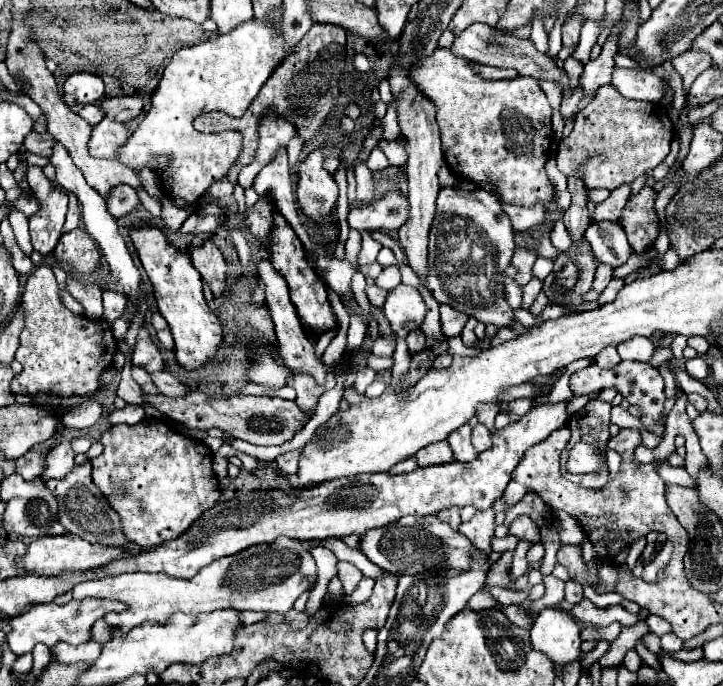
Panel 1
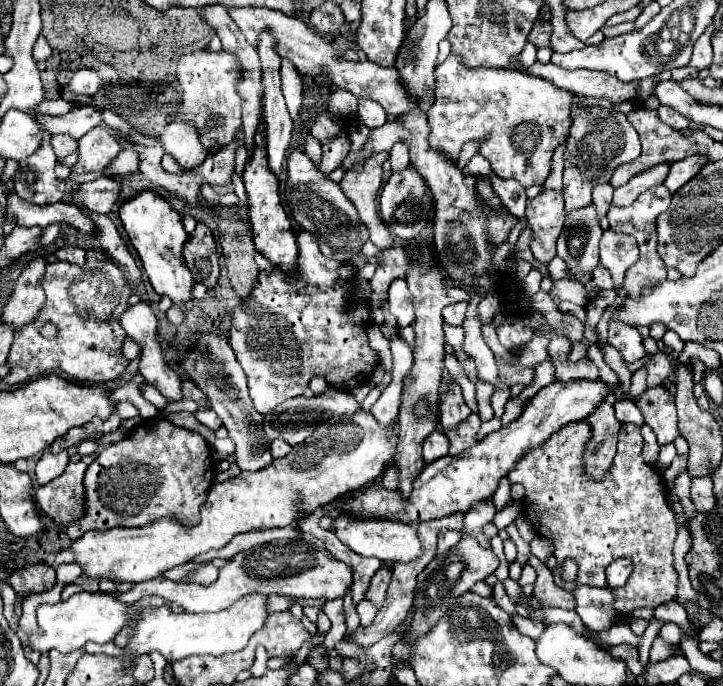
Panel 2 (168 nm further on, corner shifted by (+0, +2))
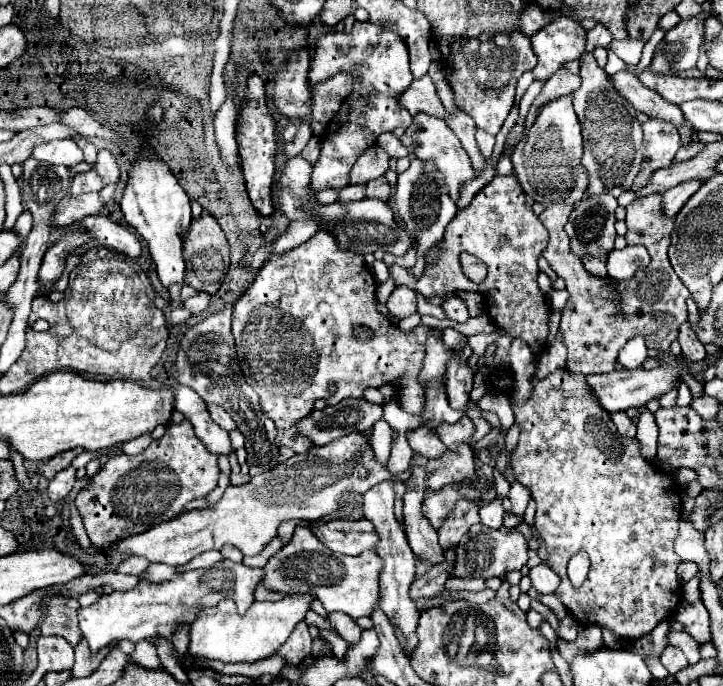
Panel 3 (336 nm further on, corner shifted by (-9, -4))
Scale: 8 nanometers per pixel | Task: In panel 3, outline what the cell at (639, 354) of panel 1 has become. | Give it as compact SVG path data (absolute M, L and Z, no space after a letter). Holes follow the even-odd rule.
M643 337L639 339L631 339L631 343L627 343L621 351L617 361L625 367L625 369L637 369L641 367L641 363L647 359L647 347Z

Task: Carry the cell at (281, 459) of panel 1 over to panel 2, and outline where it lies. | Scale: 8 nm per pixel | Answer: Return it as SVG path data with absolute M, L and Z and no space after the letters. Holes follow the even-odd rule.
M272 441L270 451L272 451L274 459L280 459L280 457L286 457L292 451L292 447L286 441Z

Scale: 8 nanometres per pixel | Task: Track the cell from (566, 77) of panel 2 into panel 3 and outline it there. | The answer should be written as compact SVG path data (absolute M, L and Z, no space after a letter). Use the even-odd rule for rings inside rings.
M619 71L617 75L611 77L617 91L641 113L645 113L647 117L651 119L661 119L661 121L667 121L671 125L675 125L677 129L685 123L685 117L683 117L683 111L673 105L673 103L667 103L661 95L655 95L655 91L643 87L643 83L639 83L637 75L629 73L629 71Z

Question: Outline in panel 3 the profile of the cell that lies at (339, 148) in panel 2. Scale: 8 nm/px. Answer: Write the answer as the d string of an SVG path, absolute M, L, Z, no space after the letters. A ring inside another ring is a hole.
M355 21L351 33L327 33L315 41L315 51L307 75L309 89L325 79L331 79L337 73L349 73L355 77L351 95L345 99L341 109L329 121L327 131L321 139L321 155L313 165L311 189L341 189L349 185L349 173L355 161L375 145L381 133L391 133L397 127L407 127L413 117L399 103L403 91L411 85L413 75L409 71L409 53L407 45L389 29L371 25L369 21Z

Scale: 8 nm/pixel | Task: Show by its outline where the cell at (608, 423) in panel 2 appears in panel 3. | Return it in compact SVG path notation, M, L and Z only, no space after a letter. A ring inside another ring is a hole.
M613 413L611 415L613 417L613 421L615 421L615 425L617 425L617 431L623 435L623 437L635 437L635 423L627 417L627 413Z

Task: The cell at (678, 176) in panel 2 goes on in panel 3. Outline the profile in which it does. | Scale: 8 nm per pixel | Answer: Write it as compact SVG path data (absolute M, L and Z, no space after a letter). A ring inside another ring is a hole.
M687 181L687 183L681 183L681 185L677 185L677 187L671 187L671 189L667 189L667 191L663 191L661 193L661 197L663 197L663 213L667 215L667 217L675 217L677 213L679 213L679 209L689 201L689 197L701 187L701 183L703 181Z

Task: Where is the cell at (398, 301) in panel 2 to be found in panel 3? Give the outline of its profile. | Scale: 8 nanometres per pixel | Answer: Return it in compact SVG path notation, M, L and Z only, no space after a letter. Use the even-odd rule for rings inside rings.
M395 287L395 291L391 293L391 297L387 299L385 307L389 309L391 315L395 315L397 319L403 319L403 317L409 317L411 313L415 313L417 309L417 297L415 297L415 291L409 289L409 287Z

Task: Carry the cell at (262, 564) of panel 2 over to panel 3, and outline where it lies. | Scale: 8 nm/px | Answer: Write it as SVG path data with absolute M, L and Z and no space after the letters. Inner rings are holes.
M297 527L289 545L277 551L265 565L265 581L263 585L271 591L279 591L285 595L293 593L313 593L319 597L327 613L343 611L353 619L371 617L375 611L381 593L379 593L379 573L383 569L383 561L375 551L365 551L363 555L335 555L327 551L319 539L307 529Z

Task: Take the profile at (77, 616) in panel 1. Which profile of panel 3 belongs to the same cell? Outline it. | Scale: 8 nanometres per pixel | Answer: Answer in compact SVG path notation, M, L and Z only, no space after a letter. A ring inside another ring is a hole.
M223 559L215 563L211 569L195 569L177 573L169 581L151 583L139 581L131 591L113 591L111 595L103 595L99 603L79 609L79 627L83 639L87 639L91 651L99 651L107 647L111 641L129 639L133 643L151 637L169 639L177 625L191 623L199 617L199 611L205 607L213 607L223 599L233 599L237 603L239 613L245 613L255 601L255 589L263 583L263 569L253 569L243 563L233 563Z

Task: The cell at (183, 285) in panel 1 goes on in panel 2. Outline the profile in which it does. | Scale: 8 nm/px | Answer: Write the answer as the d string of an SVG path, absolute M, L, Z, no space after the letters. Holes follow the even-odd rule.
M144 191L120 207L120 219L132 245L140 255L140 261L148 273L148 279L154 291L160 297L170 297L174 305L192 303L192 287L196 281L190 269L186 267L186 261L182 255L184 243L188 241L188 233L182 227L180 215L172 211L172 207L156 193Z

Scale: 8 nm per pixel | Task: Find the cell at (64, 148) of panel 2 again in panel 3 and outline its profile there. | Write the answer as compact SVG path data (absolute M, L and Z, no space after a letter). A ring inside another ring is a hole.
M85 137L77 139L77 143L79 143L79 147L81 147L83 153L85 153L85 161L87 161L87 163L95 163L95 161L97 161L97 147L95 147L89 139L85 139Z

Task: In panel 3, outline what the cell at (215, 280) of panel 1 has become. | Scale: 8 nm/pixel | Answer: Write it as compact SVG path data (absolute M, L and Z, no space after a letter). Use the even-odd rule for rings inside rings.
M203 211L199 219L193 219L185 239L183 239L183 259L187 265L187 273L185 273L185 285L197 289L197 291L205 291L209 295L217 293L217 289L221 287L227 269L229 269L229 243L225 239L225 233L221 231L219 223L215 221L215 217L209 211Z

